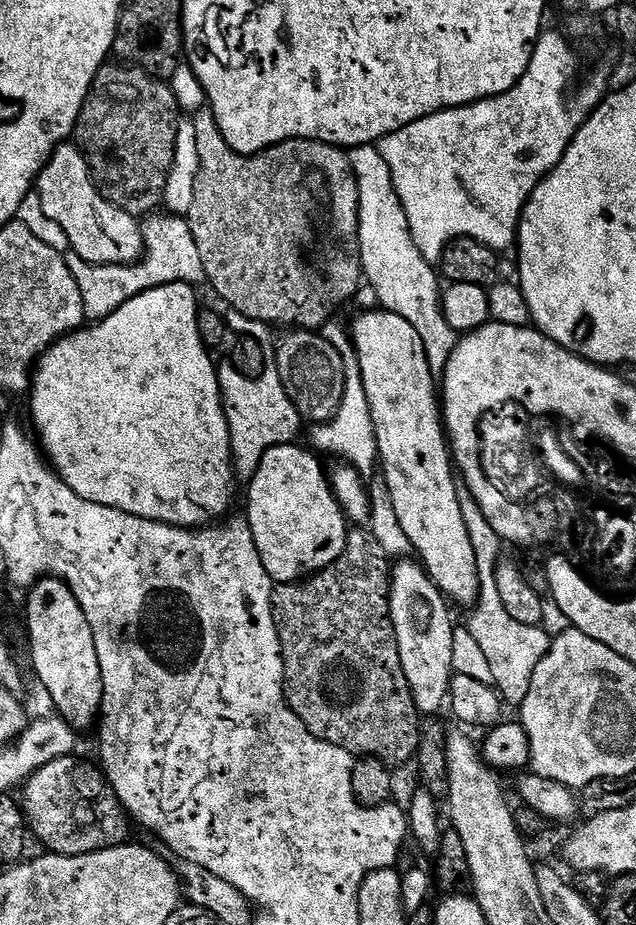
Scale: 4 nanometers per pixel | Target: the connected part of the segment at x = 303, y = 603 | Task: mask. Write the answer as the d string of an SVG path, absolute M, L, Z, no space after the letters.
M356 526L349 531L348 541L344 552L339 558L316 575L307 577L294 584L276 584L272 590L272 613L280 639L280 649L284 655L284 694L288 697L288 704L298 714L298 718L320 740L330 742L342 750L351 752L357 758L373 756L373 761L384 766L404 764L408 759L415 757L420 751L420 737L422 735L422 717L416 708L410 686L406 682L406 674L402 670L402 654L398 650L398 638L392 621L390 610L390 590L392 589L393 565L388 564L388 552L384 544L372 532L364 532L363 527Z

